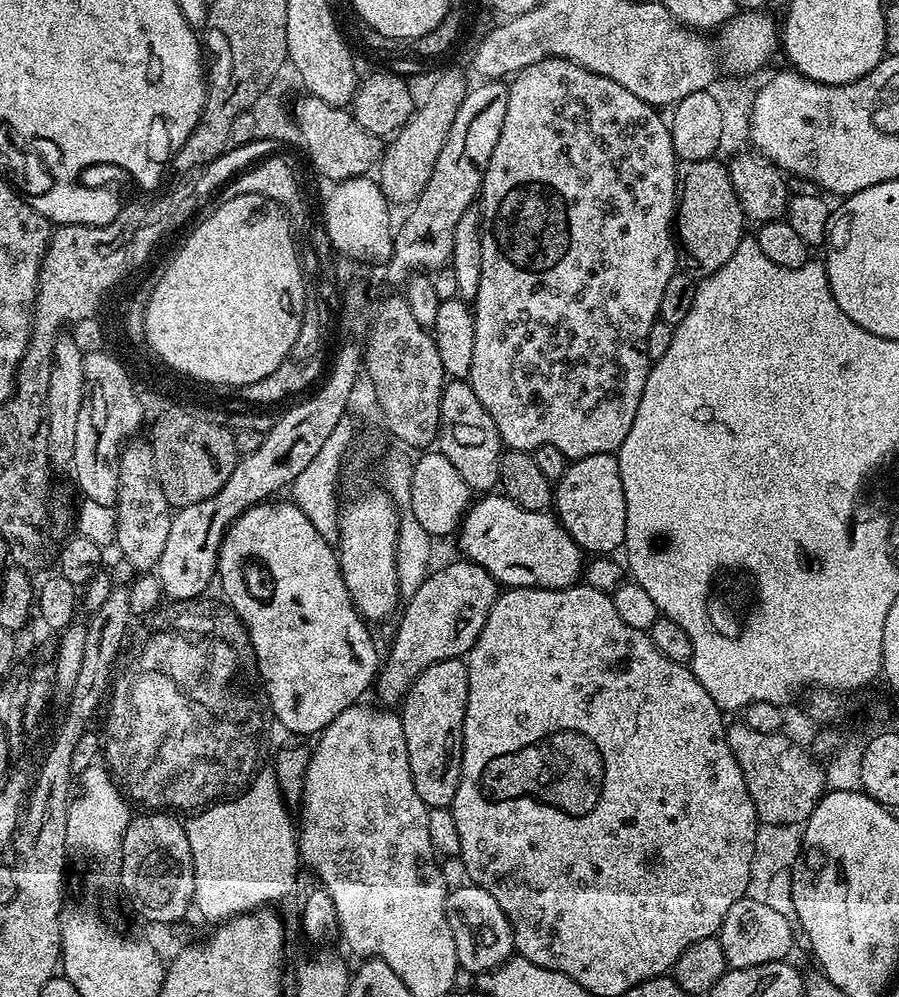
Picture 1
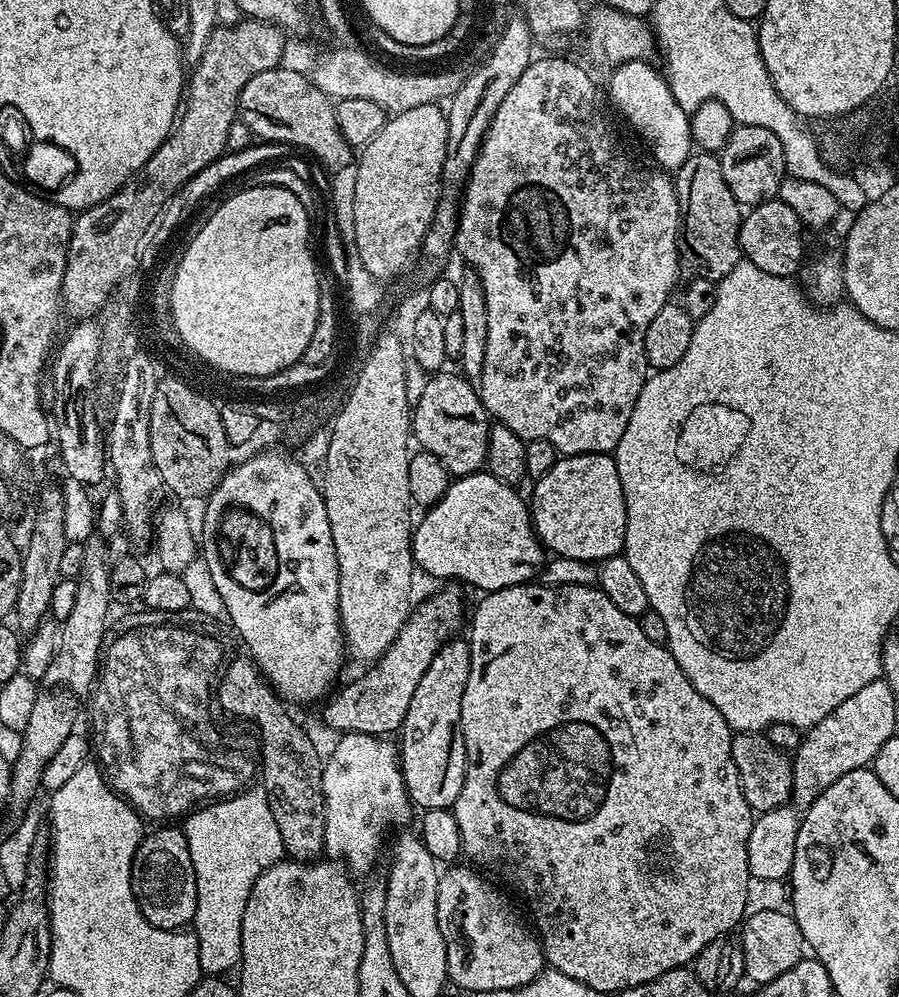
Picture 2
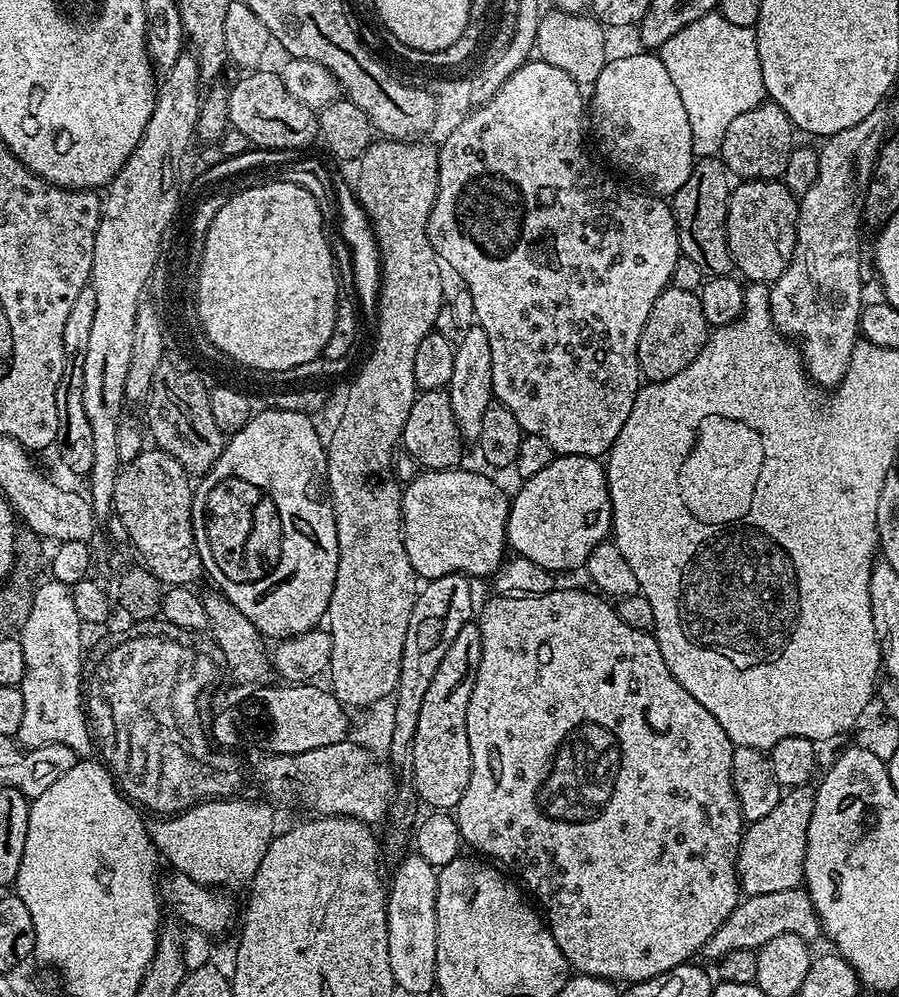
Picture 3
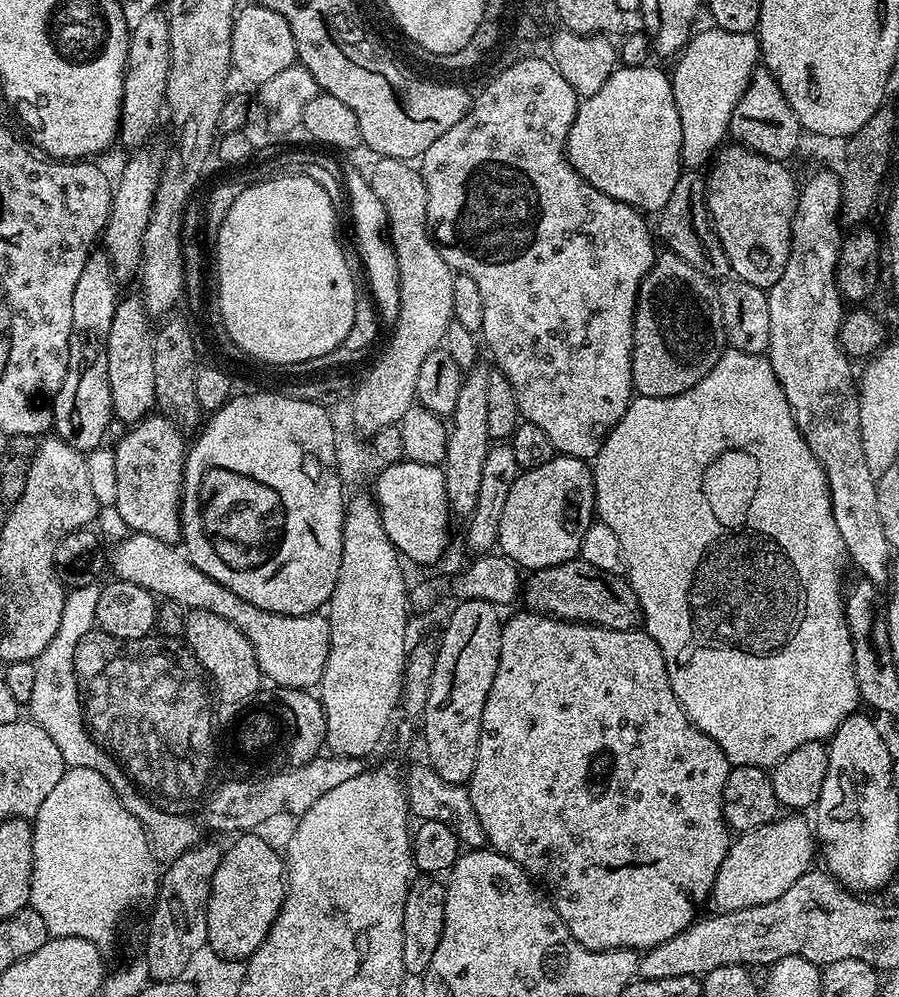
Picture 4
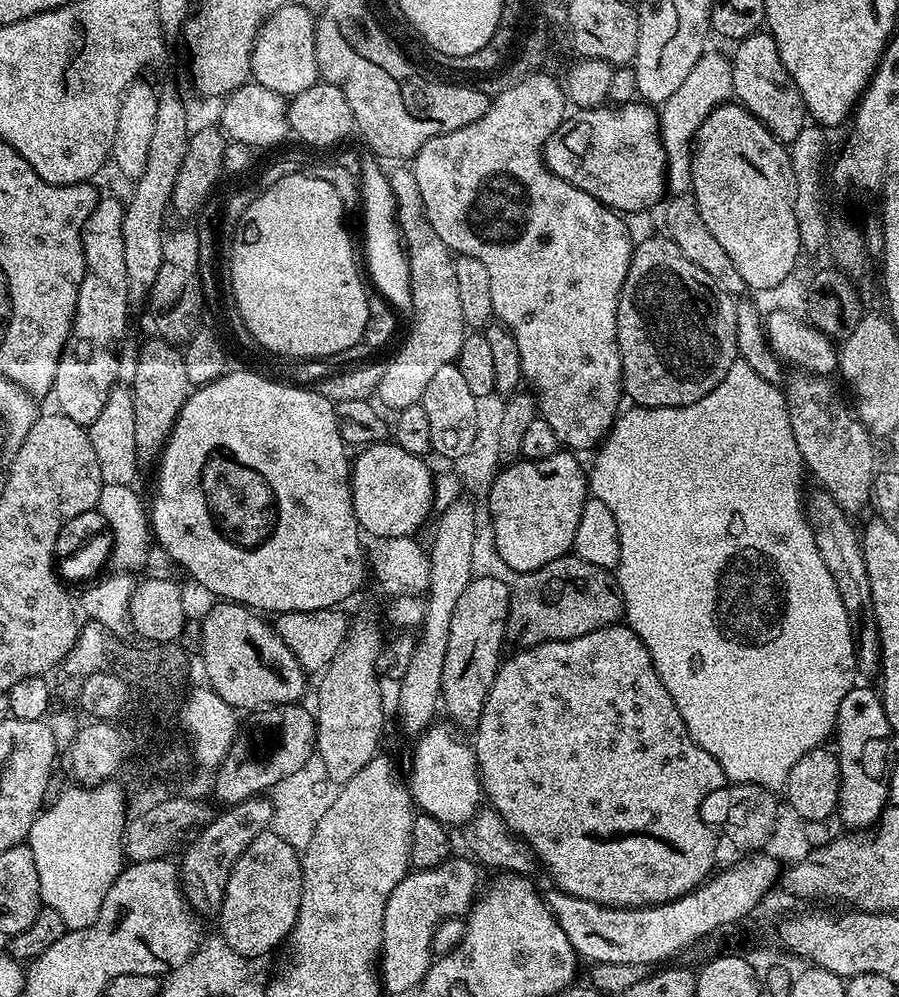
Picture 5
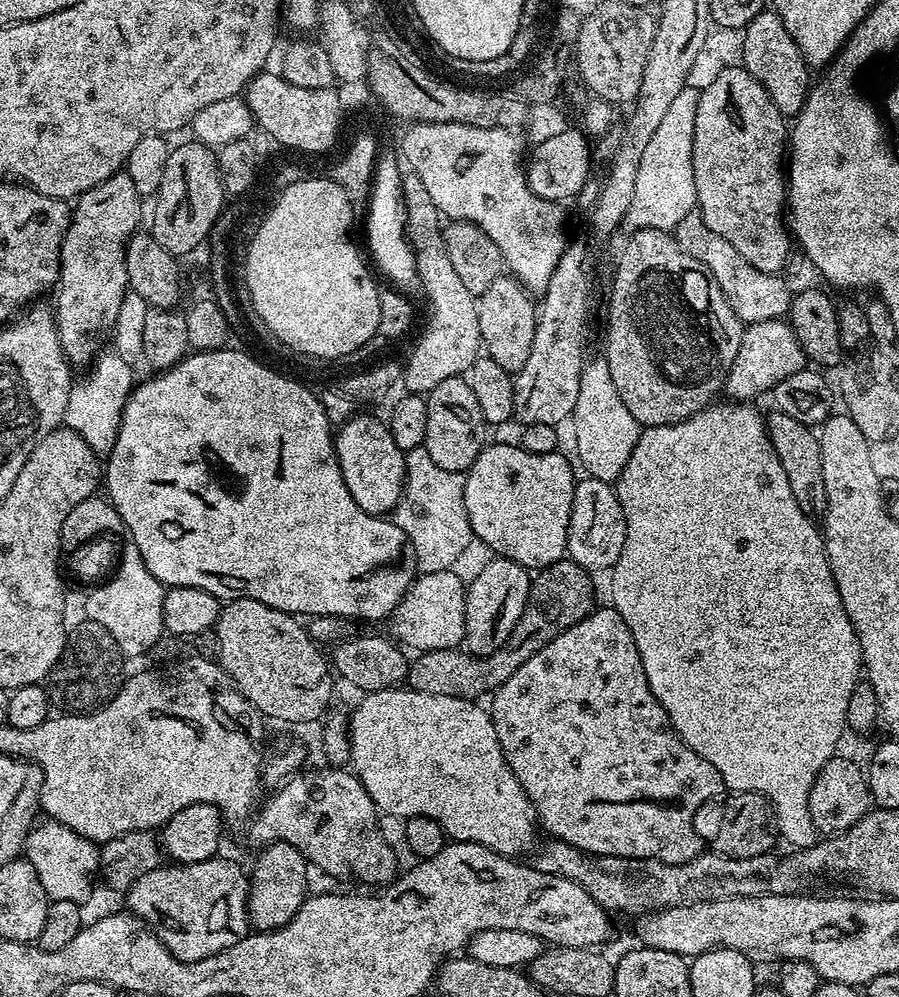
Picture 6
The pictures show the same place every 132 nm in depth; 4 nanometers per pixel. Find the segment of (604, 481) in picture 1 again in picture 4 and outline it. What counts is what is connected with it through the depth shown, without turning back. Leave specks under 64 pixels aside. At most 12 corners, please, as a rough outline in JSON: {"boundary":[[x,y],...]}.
{"boundary":[[573,456],[521,471],[498,548],[524,570],[580,555],[592,469]]}

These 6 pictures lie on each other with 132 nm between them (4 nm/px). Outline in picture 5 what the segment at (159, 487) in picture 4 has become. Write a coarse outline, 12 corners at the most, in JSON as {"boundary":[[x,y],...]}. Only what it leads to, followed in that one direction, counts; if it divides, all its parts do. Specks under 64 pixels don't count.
{"boundary":[[151,338],[132,372],[134,446],[159,461],[188,401],[183,351]]}

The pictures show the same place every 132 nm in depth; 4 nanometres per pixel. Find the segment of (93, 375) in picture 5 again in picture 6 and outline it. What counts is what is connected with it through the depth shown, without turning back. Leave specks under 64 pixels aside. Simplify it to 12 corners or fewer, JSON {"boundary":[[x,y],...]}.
{"boundary":[[140,191],[75,197],[54,288],[68,363],[91,365],[130,292]]}

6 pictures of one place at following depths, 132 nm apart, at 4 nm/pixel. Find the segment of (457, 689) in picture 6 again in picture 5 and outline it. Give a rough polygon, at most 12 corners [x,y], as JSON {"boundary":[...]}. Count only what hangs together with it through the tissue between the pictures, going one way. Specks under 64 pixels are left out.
{"boundary":[[575,554],[510,585],[509,645],[625,619],[620,584]]}

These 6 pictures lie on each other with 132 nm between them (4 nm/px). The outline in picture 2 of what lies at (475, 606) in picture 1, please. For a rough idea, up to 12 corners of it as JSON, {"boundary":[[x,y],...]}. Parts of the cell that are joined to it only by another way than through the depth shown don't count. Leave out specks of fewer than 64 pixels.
{"boundary":[[444,586],[322,708],[336,734],[399,733],[438,650],[465,623]]}

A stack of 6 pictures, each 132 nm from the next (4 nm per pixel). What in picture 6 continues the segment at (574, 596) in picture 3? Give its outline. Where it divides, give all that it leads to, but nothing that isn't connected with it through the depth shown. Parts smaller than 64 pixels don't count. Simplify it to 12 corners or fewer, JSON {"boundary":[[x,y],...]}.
{"boundary":[[597,607],[491,693],[549,837],[685,864],[725,791]]}

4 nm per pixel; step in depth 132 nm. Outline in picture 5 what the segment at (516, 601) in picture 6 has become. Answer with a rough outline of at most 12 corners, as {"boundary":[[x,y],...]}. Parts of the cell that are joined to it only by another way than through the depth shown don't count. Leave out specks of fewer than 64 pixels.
{"boundary":[[473,578],[446,646],[440,698],[475,729],[502,663],[510,585]]}

